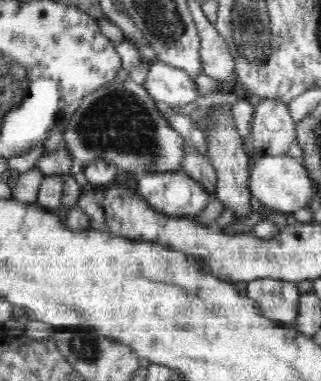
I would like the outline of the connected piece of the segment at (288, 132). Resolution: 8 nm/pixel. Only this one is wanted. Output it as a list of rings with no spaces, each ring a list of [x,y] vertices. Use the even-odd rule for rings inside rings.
[[[260,100],[255,104],[255,112],[251,124],[252,145],[255,155],[263,154],[268,156],[288,155],[289,149],[296,143],[296,125],[290,117],[290,111],[281,100]]]

